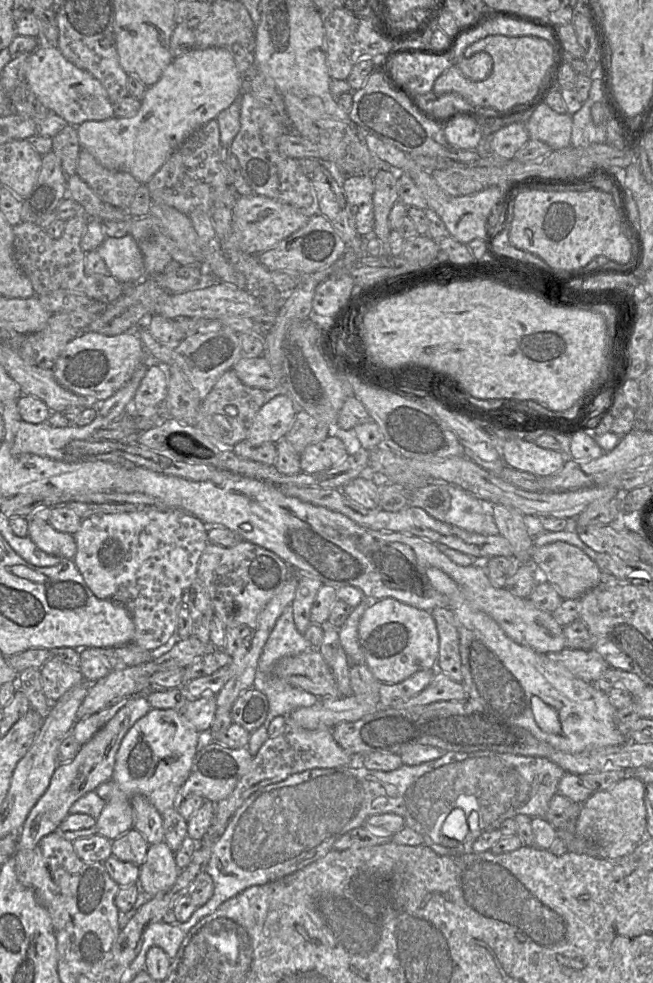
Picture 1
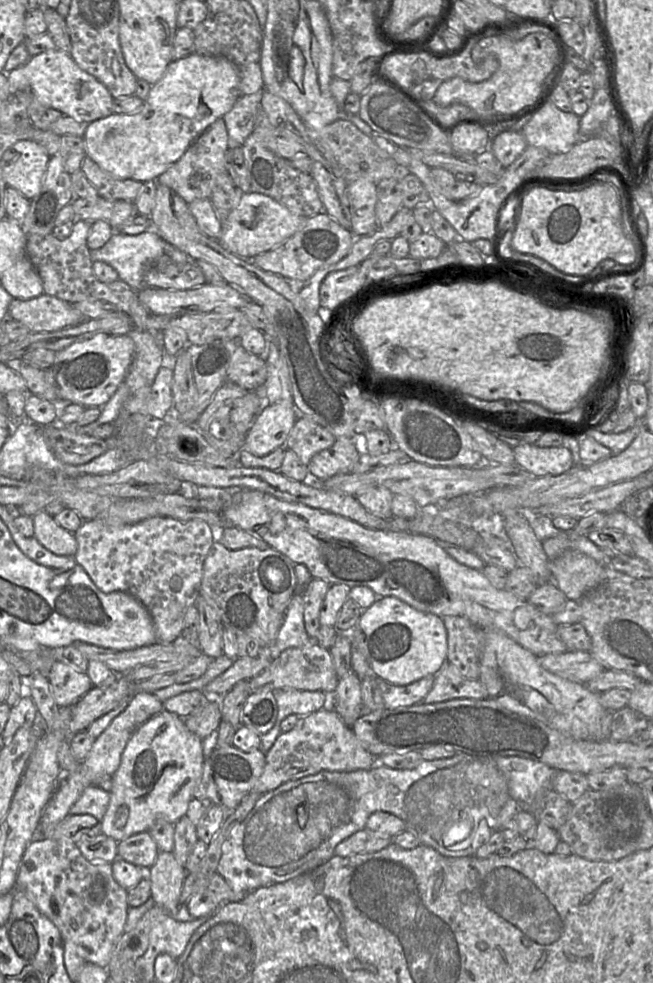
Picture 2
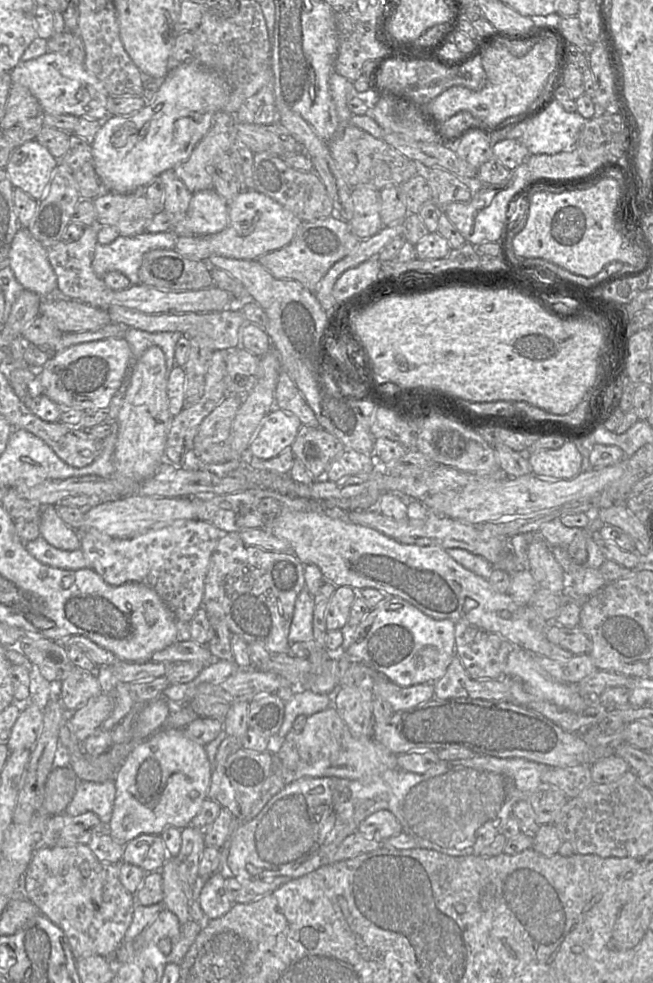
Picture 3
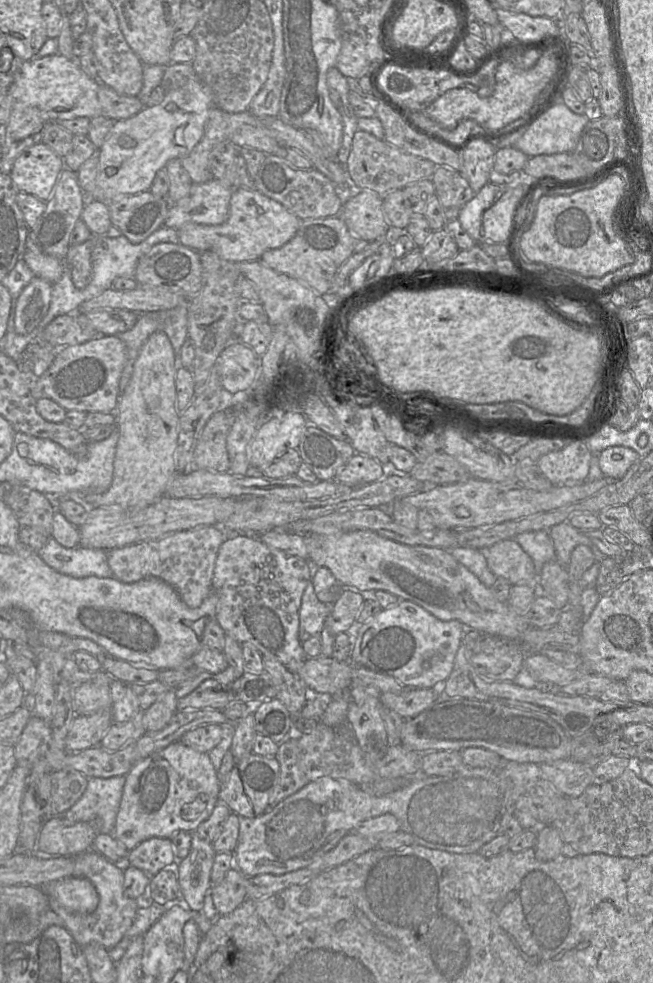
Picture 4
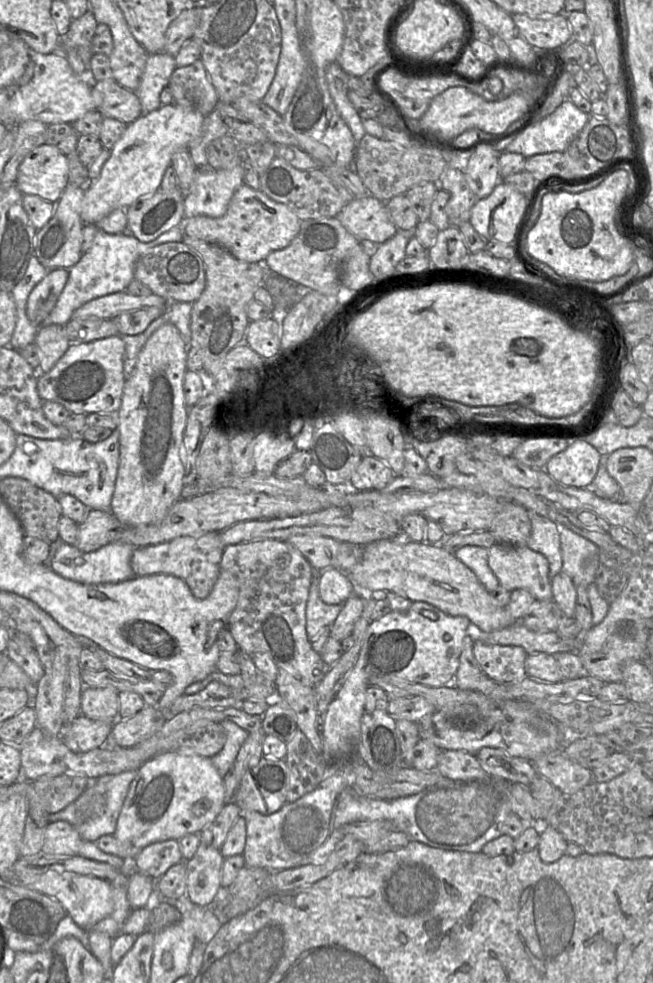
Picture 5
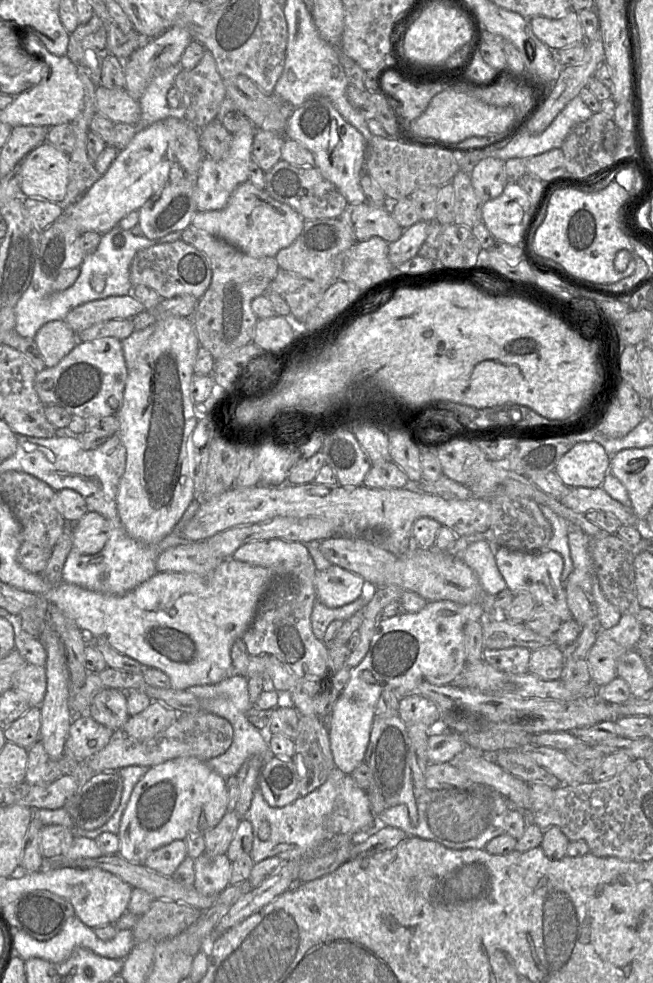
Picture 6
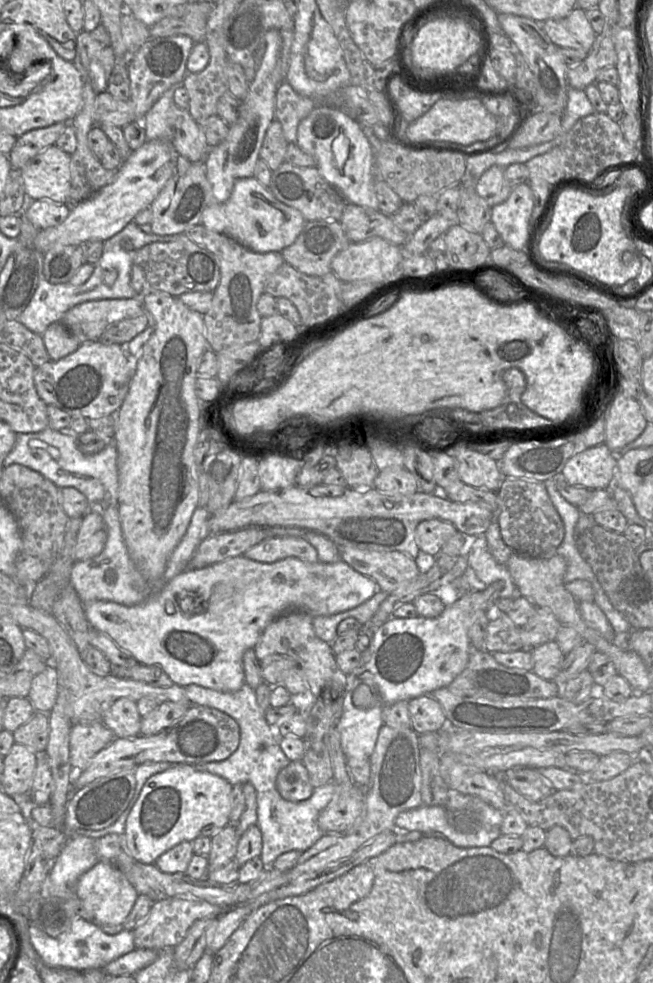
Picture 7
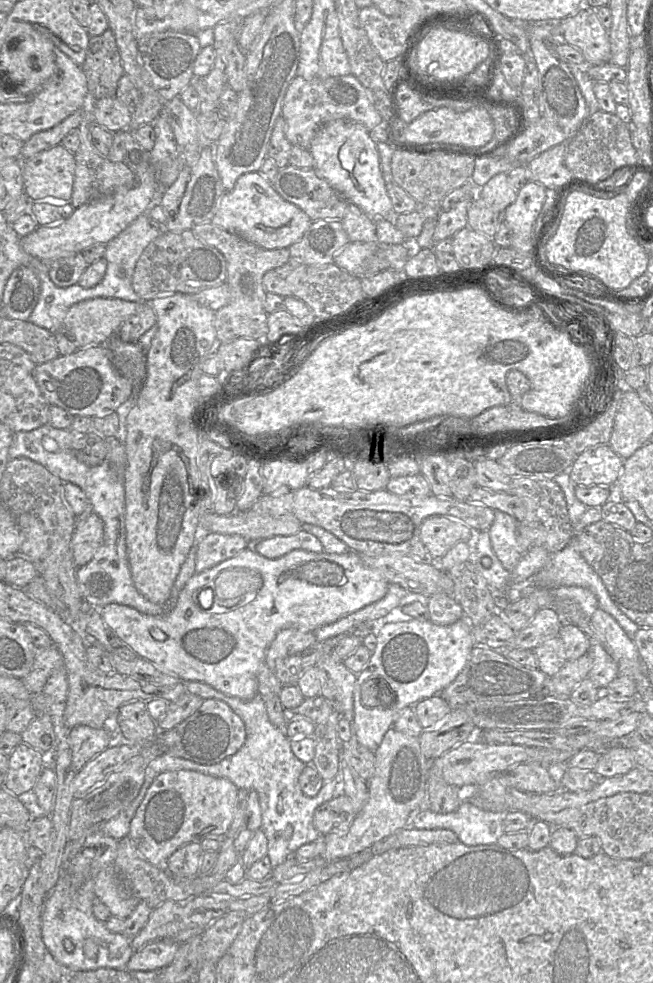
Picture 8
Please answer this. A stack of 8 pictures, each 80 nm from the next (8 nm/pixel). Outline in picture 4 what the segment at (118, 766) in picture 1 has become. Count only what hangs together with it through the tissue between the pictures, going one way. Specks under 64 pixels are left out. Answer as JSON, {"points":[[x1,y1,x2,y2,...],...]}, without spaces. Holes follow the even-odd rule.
{"points":[[180,741,140,760,125,777,113,835,127,851,150,838,170,838,179,831,195,832,219,801,220,781,208,754]]}

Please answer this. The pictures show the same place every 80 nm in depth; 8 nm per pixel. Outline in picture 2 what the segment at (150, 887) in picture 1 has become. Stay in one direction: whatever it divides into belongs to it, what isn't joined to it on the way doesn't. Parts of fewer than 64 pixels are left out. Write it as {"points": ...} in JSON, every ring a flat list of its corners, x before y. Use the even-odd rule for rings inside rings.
{"points":[[160,851,155,863,146,870,146,877,151,883,151,899,165,909,172,917,179,906,181,891,186,876,184,866,180,865,173,852]]}

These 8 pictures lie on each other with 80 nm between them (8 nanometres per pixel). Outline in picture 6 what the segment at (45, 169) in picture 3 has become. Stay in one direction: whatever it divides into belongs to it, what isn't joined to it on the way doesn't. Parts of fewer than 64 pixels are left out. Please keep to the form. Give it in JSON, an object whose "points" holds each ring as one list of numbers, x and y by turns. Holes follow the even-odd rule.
{"points":[[50,143,33,149,21,162,20,190,27,197,39,195,61,203,68,185,69,156]]}

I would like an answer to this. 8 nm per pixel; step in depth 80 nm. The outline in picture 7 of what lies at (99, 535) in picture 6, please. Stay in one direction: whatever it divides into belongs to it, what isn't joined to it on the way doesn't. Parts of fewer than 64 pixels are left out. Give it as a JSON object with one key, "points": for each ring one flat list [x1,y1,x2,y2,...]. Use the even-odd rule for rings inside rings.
{"points":[[88,511,77,533,74,561,84,561,97,556,103,550,106,540,107,529,103,518]]}

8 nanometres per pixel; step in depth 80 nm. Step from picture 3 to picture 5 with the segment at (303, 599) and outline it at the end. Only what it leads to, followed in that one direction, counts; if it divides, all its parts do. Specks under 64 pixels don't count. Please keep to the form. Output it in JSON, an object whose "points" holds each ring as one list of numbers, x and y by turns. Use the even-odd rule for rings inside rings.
{"points":[[313,575,306,605,306,632,310,642,319,638,326,627,332,625,342,609,342,604,329,605,319,596,319,575]]}

